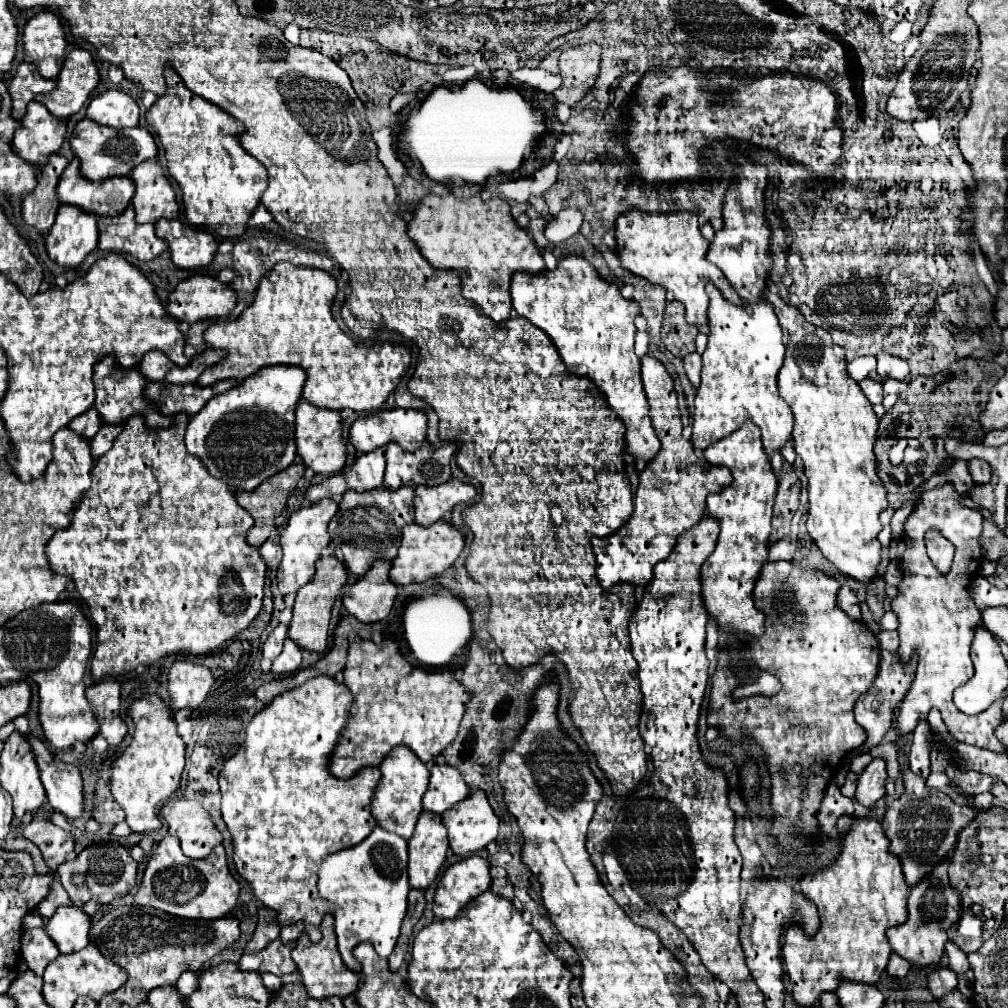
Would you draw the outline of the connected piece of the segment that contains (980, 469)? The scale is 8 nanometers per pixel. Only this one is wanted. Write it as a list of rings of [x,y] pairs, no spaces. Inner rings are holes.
[[[973,458],[973,460],[969,460],[969,474],[971,474],[973,482],[981,486],[981,484],[987,484],[987,482],[989,482],[989,478],[991,478],[991,468],[989,468],[989,464],[987,464],[985,460]]]

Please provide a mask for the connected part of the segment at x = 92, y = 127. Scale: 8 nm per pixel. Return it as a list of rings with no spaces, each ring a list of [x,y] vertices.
[[[89,118],[81,120],[75,126],[75,132],[71,136],[71,148],[75,150],[75,156],[81,160],[81,172],[83,172],[83,176],[89,178],[89,180],[107,180],[107,178],[113,178],[113,176],[129,176],[129,172],[137,164],[141,164],[141,162],[157,156],[157,144],[155,144],[155,140],[153,140],[153,136],[151,136],[149,130],[139,128],[139,126],[137,128],[115,130],[115,128],[109,128],[109,126],[101,126],[97,122],[89,120]]]

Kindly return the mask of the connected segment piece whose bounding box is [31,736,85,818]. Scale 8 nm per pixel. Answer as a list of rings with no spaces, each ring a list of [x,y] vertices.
[[[31,736],[31,744],[35,750],[35,760],[41,770],[41,780],[47,792],[49,806],[55,812],[61,812],[65,818],[81,818],[83,816],[83,776],[77,766],[55,762],[49,748]]]

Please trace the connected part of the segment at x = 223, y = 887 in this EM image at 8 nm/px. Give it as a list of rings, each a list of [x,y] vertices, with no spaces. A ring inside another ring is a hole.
[[[167,834],[151,850],[141,886],[135,894],[135,904],[151,906],[179,918],[217,920],[221,916],[227,916],[235,908],[237,898],[239,882],[229,872],[223,844],[213,848],[213,852],[205,860],[189,860],[181,852],[179,840]]]

